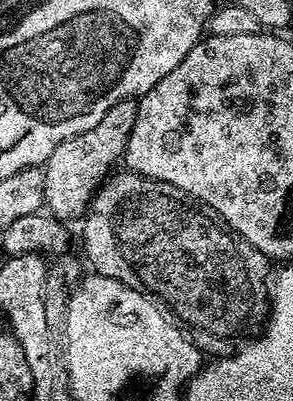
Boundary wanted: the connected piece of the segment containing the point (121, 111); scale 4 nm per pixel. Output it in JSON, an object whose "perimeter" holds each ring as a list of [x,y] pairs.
{"perimeter":[[[121,100],[92,126],[92,130],[84,130],[84,134],[76,134],[56,150],[42,168],[44,174],[44,208],[49,215],[59,222],[71,222],[85,217],[90,201],[108,177],[115,171],[114,163],[121,161],[126,154],[128,138],[132,134],[132,126],[136,124],[137,103],[134,100]]]}

